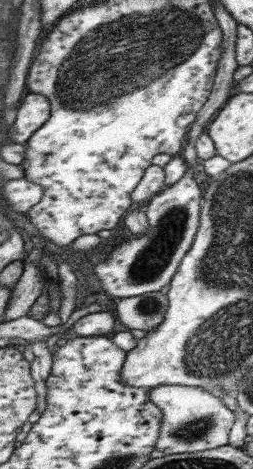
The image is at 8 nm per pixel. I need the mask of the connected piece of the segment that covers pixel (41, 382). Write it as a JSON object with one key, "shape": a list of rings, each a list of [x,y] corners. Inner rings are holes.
{"shape":[[[39,337],[31,343],[31,350],[34,355],[31,361],[31,373],[35,377],[35,383],[39,392],[39,409],[42,414],[47,410],[47,394],[49,394],[49,385],[46,380],[50,377],[52,366],[54,365],[54,354],[51,354],[47,347],[48,337]]]}

